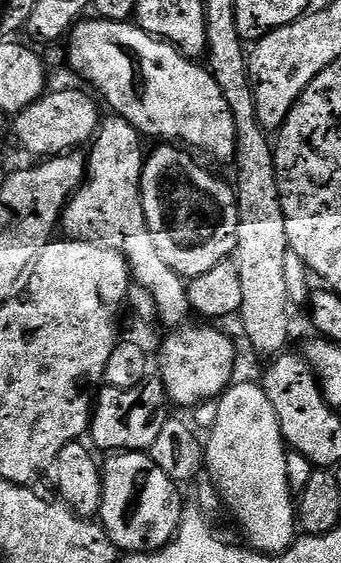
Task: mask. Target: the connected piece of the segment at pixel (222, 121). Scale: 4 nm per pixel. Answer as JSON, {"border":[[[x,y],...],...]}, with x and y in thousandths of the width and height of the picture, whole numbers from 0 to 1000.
{"border":[[[282,28],[264,32],[264,39],[229,37],[199,62],[202,110],[220,130],[240,131],[296,163],[293,172],[302,178],[308,172],[331,194],[323,197],[372,213],[372,220],[396,226],[428,247],[472,245],[460,249],[540,256],[669,290],[695,270],[689,206],[677,206],[677,192],[666,192],[666,178],[654,178],[654,163],[642,163],[642,149],[630,149],[610,123],[587,108],[551,103],[499,75],[443,64],[387,37],[320,39]]]}

